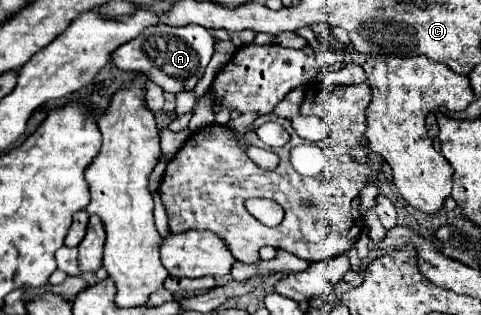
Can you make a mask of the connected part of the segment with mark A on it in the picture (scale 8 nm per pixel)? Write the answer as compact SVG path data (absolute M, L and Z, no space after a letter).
M157 24L149 26L143 34L133 38L131 42L119 46L111 54L111 64L127 70L127 72L143 72L151 78L151 82L159 84L165 92L179 94L193 90L195 84L203 78L203 72L213 56L215 40L203 26L187 24L187 26L167 26Z

